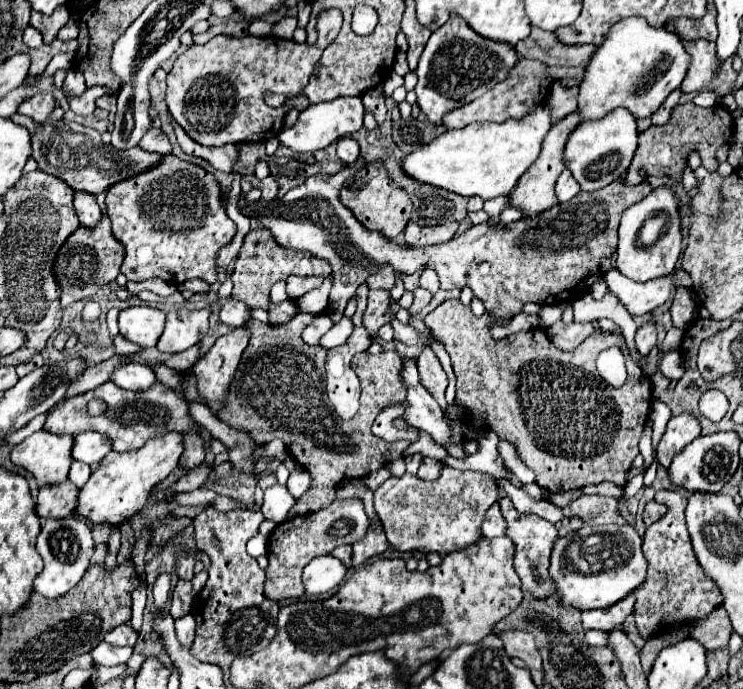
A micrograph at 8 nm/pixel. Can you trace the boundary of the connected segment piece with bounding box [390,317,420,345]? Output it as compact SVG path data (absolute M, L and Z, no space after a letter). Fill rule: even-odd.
M392 317L390 325L392 325L392 329L394 329L394 335L396 335L396 339L398 339L398 341L404 341L406 345L416 345L416 343L420 341L418 333L416 333L416 331L414 331L410 325L406 325L406 323L400 323L396 317Z

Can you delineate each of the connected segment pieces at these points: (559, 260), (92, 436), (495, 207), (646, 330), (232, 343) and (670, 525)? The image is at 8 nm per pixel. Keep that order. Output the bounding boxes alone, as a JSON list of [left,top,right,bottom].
[[238,161,652,323],[72,433,112,465],[484,195,508,219],[636,321,656,355],[194,325,250,413],[634,489,724,639]]

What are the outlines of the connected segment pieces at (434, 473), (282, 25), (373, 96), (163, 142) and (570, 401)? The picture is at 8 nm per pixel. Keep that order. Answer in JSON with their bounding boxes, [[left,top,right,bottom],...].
[[416,457,442,481],[274,17,296,39],[362,90,387,122],[138,127,172,155],[424,299,652,493]]

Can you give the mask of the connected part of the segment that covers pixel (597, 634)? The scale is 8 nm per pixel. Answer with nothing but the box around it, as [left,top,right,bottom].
[586,629,608,647]

